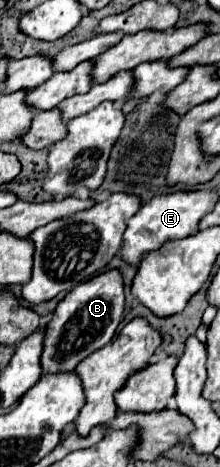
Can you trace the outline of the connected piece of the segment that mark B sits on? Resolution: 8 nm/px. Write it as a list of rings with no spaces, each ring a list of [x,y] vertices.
[[[116,269],[104,271],[80,285],[76,285],[54,309],[52,319],[46,327],[44,349],[40,357],[42,375],[70,373],[90,353],[98,351],[114,337],[118,323],[124,313],[124,285]]]

